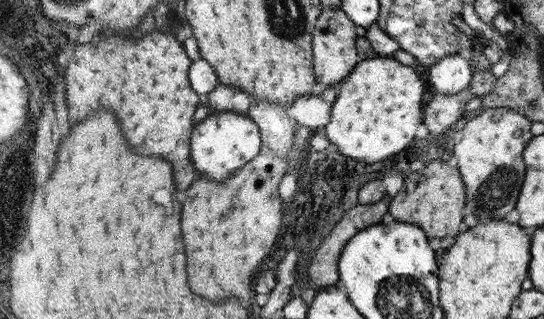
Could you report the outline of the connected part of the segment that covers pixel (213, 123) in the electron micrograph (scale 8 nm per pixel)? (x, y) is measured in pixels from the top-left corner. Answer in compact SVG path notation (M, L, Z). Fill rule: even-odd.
M226 111L209 114L195 125L190 137L190 157L195 157L194 168L207 179L226 179L255 159L261 152L261 133L247 115Z

